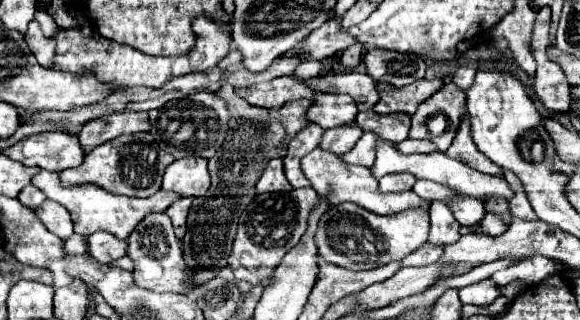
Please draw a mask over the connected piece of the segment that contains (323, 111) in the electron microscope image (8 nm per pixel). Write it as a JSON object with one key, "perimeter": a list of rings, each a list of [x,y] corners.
{"perimeter":[[[315,94],[315,104],[309,108],[307,118],[321,128],[351,126],[357,116],[357,104],[351,96],[345,94]]]}

